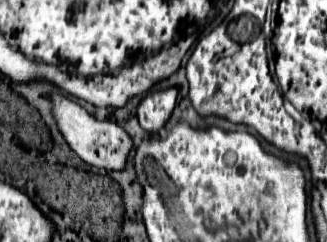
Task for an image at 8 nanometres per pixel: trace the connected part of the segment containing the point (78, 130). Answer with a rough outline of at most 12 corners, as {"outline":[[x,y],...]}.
{"outline":[[58,92],[58,130],[86,164],[122,170],[132,140]]}

